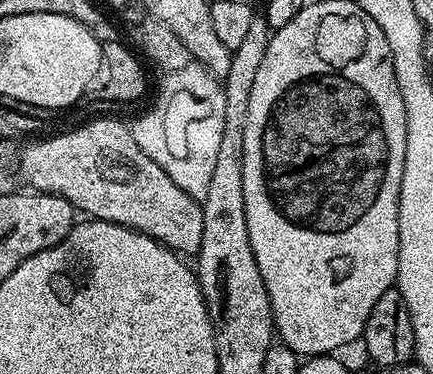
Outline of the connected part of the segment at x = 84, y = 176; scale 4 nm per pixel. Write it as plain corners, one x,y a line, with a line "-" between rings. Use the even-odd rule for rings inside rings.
99,117
96,121
87,121
68,133
59,133
56,137
47,137
44,141
35,141
19,153
19,177
24,186
40,193
55,193
66,199
80,214
96,221
112,221
127,229
149,235
154,241
160,241
168,249
174,249
180,255
197,255
201,251
201,235
205,232
203,207
194,201
133,139
131,125
118,121
115,117

